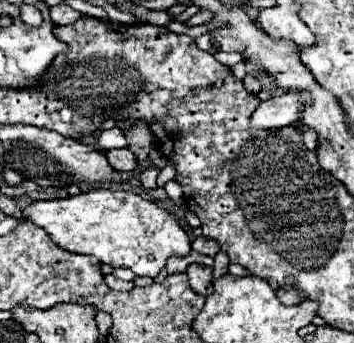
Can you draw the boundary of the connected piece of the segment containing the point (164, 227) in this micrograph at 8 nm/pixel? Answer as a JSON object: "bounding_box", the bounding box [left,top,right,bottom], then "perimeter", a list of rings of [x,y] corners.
{"bounding_box":[24,190,192,278],"perimeter":[[[90,190],[64,200],[38,200],[24,210],[24,216],[44,228],[60,248],[96,256],[114,268],[130,268],[136,276],[154,278],[170,256],[188,256],[192,252],[188,234],[170,212],[132,192]]]}

